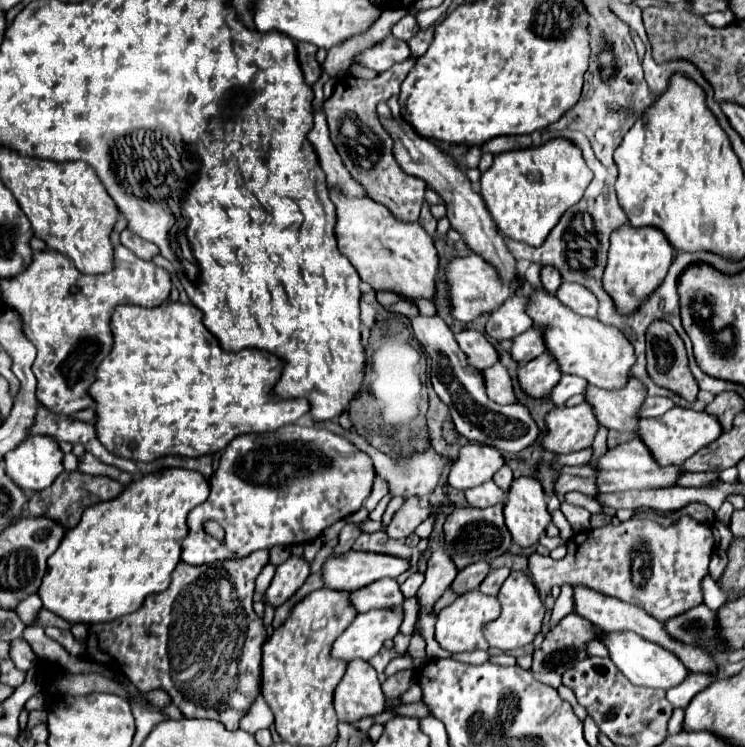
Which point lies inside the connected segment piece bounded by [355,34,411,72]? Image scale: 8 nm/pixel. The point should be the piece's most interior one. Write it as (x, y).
(389, 51)

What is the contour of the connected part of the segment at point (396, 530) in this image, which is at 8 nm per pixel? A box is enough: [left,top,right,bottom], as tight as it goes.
[385,504,431,540]

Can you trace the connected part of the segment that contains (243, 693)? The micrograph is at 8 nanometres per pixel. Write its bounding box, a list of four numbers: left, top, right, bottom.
[45,550,269,730]

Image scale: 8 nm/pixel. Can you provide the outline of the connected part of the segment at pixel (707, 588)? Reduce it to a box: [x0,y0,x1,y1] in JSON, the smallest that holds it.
[702,575,726,610]

